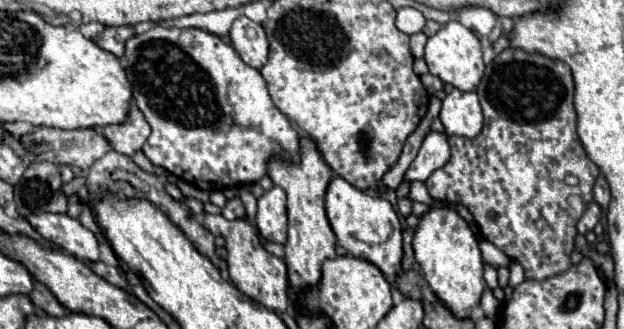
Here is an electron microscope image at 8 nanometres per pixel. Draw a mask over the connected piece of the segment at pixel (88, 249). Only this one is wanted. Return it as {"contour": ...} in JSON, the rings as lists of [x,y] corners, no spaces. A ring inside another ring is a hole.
{"contour":[[[55,213],[29,215],[27,219],[43,239],[65,249],[69,255],[81,261],[99,261],[97,239],[79,223],[79,219]]]}

